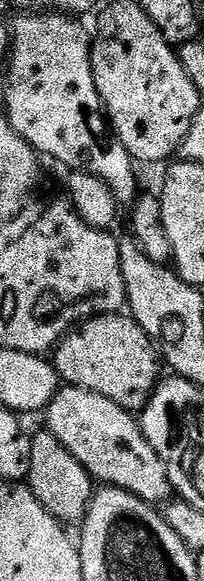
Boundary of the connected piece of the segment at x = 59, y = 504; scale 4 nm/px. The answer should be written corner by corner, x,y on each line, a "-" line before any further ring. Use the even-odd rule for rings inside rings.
40,429
31,435
31,464
26,482
37,501
41,501
41,505
54,519
64,525
82,524
87,516
87,507
91,504
93,480
81,461
77,461
77,457
73,457
73,453
69,453
69,449
65,449
65,445
61,445
51,431

